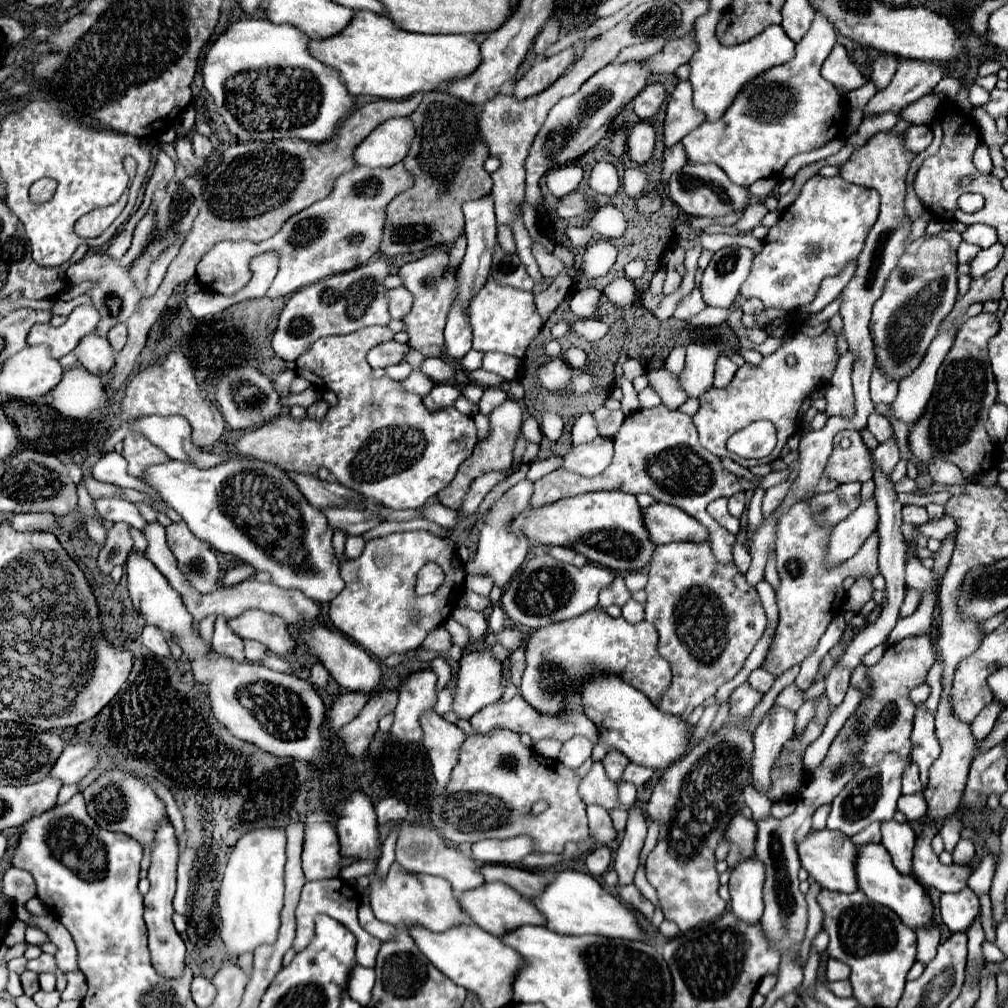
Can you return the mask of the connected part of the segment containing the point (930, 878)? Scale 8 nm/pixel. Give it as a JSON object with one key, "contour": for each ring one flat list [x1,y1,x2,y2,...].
{"contour":[[925,823,921,835,915,841,913,851,913,867,911,875,925,883,927,887,937,889,939,893,955,893,961,891,967,885,967,879,971,875,971,867,959,867,959,865,943,865,939,863,937,855,931,851,931,839,937,834,935,823]]}

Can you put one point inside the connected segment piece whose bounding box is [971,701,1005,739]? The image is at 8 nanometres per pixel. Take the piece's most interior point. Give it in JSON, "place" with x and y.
{"place":[984,723]}

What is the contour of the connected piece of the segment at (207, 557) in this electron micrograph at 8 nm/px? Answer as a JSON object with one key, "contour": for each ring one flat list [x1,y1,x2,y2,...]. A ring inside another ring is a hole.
{"contour":[[183,521,167,527,167,543,179,569,199,593,213,593,219,589,219,565,215,551,205,541,199,541]]}

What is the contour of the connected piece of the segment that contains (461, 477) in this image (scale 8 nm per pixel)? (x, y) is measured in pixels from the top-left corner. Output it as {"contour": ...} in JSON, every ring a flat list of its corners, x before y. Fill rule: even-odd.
{"contour":[[507,397,503,405,495,407,493,413,489,415,489,421,491,421,491,433,485,441,481,441,477,445,477,449,473,451,473,455,459,467,457,471,457,477,451,481,449,487,445,487,443,491,437,493,437,499,445,505,445,507,451,507,451,509,459,509,459,503,463,499,463,495,467,493,471,481,487,471,509,471,511,467,511,459,513,459,513,443,517,439,517,433,521,429,521,423,523,423,523,407,519,401]]}

